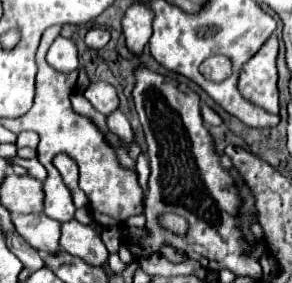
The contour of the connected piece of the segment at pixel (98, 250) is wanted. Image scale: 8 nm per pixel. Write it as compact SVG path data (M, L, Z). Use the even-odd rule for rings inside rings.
M76 219L62 225L60 247L92 265L102 265L108 259L106 245L100 239L100 225L92 221L90 225L82 225Z

